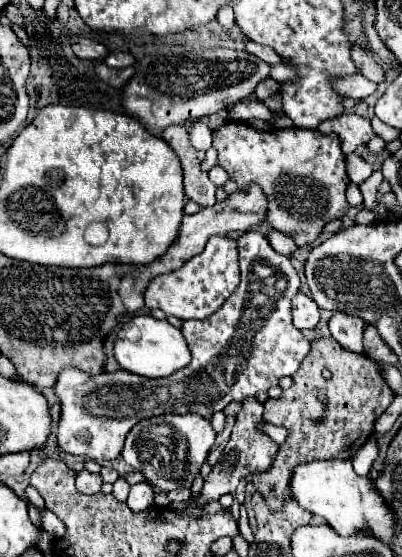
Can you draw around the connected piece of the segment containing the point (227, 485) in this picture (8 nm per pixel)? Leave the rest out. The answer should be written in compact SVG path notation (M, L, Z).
M246 398L246 402L242 402L242 410L236 416L232 436L230 436L220 460L212 466L212 472L206 476L200 494L196 496L198 504L208 504L208 502L218 500L222 494L234 492L238 482L244 480L246 476L256 474L256 472L266 472L270 468L270 464L274 462L274 456L278 452L278 444L272 442L266 434L256 430L256 424L262 422L262 410L264 408L262 408L262 404L258 404L256 398Z

